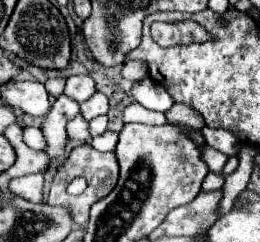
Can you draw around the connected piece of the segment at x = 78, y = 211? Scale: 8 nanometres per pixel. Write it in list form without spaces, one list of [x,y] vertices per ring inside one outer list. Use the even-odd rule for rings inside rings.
[[[85,143],[85,145],[79,145],[79,147],[75,147],[75,149],[71,151],[67,163],[57,169],[57,175],[55,175],[55,179],[53,179],[53,185],[51,185],[47,203],[49,203],[49,205],[69,205],[71,211],[75,213],[75,215],[73,215],[73,217],[75,217],[75,223],[77,223],[77,225],[83,225],[83,223],[89,221],[89,209],[91,209],[91,205],[93,205],[95,201],[103,199],[107,193],[111,193],[111,189],[113,189],[115,183],[117,183],[117,177],[119,177],[119,165],[117,165],[117,157],[115,157],[113,151],[101,153],[101,151],[93,149],[93,147],[87,145],[87,143]],[[77,175],[83,175],[83,177],[87,179],[87,189],[85,189],[85,193],[81,193],[81,195],[77,195],[77,197],[71,197],[71,195],[67,195],[65,189],[67,189],[67,183],[69,183],[73,177],[77,177]]]

